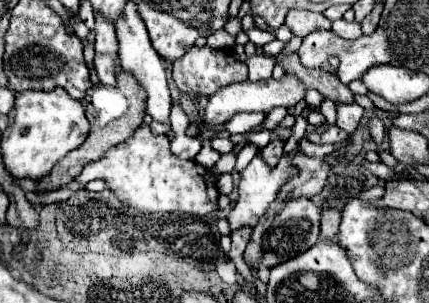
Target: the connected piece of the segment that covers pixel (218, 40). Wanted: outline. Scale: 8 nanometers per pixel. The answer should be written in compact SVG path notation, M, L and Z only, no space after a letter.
M221 29L221 31L215 31L213 35L207 37L207 45L213 49L233 49L235 37L229 35L225 29Z

